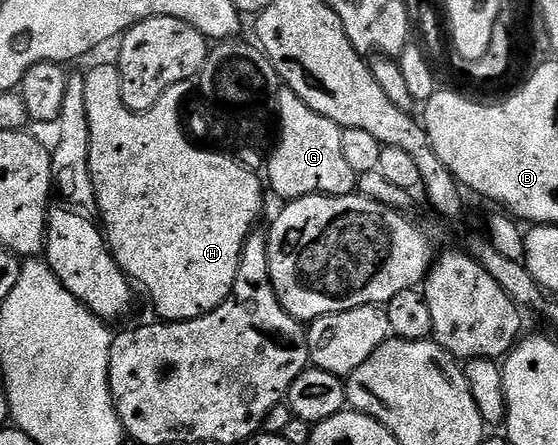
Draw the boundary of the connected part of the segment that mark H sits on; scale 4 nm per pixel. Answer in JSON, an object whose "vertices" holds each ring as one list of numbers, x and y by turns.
{"vertices":[[116,64,97,65,93,70,88,70,85,73,85,82,87,83,87,119,91,127,91,159,89,160,91,163,91,179,97,196,99,221,103,226,109,251,117,261,117,266,125,272,126,277,132,279,136,284,138,281,149,292,149,297,153,300,158,315,161,316,158,318,162,322,191,321,195,317,201,317,204,313,211,312,232,294,233,284,241,266,241,252,245,246,245,241,250,233,254,232,256,225,253,224,256,223,257,216,260,215,261,208,265,205,266,190,263,188,262,178,260,181,254,170,250,169,248,165,241,164,240,160,234,159,228,152,210,151,193,141,181,138,181,133,177,133,177,113,173,113,173,109,177,109,177,96,179,95,177,85,163,91,159,103,155,103,155,107,151,107,146,113,132,113,121,102,119,71]]}

